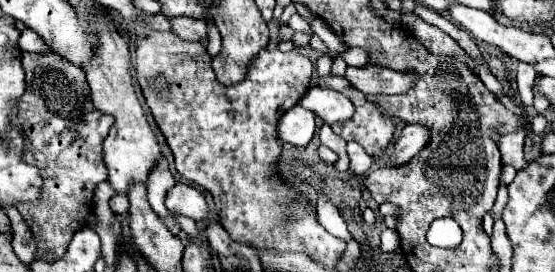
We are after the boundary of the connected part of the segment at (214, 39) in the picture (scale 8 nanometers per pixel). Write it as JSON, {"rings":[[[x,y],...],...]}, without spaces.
{"rings":[[[205,18],[205,22],[207,22],[207,26],[209,26],[209,42],[207,42],[207,50],[209,50],[209,54],[211,56],[215,56],[217,52],[219,52],[219,48],[221,48],[221,36],[219,36],[219,30],[217,30],[217,26],[213,24],[213,18]]]}

